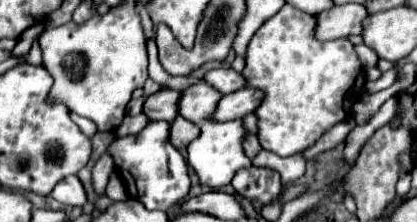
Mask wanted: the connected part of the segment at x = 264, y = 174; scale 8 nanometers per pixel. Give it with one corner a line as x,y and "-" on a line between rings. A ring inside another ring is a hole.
252,165
246,171
236,173
232,187
242,197
268,205
280,193
280,175
278,171

